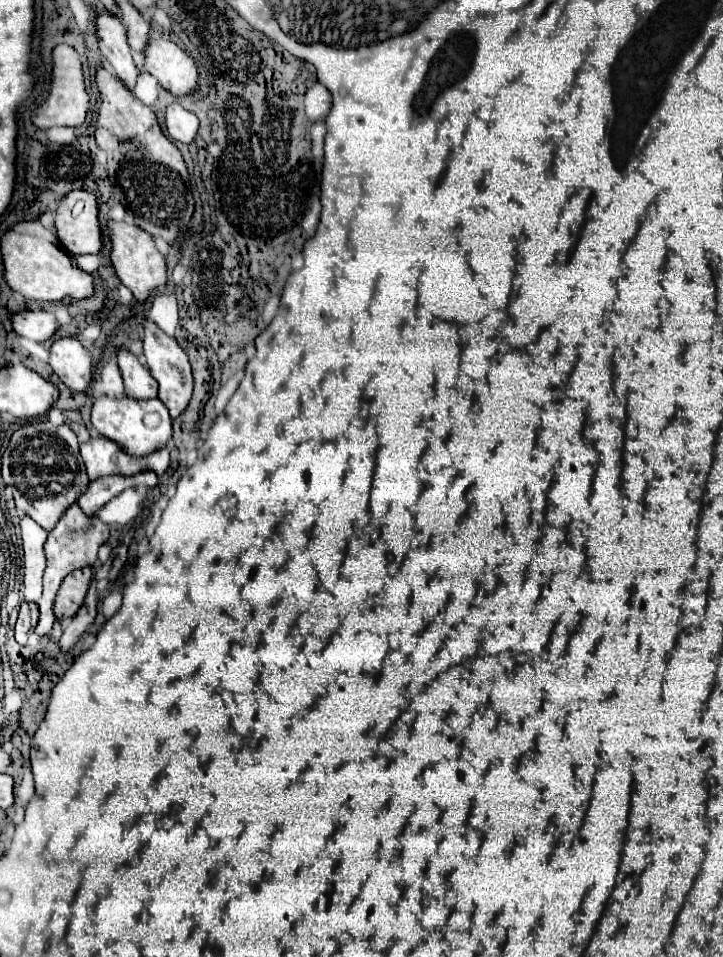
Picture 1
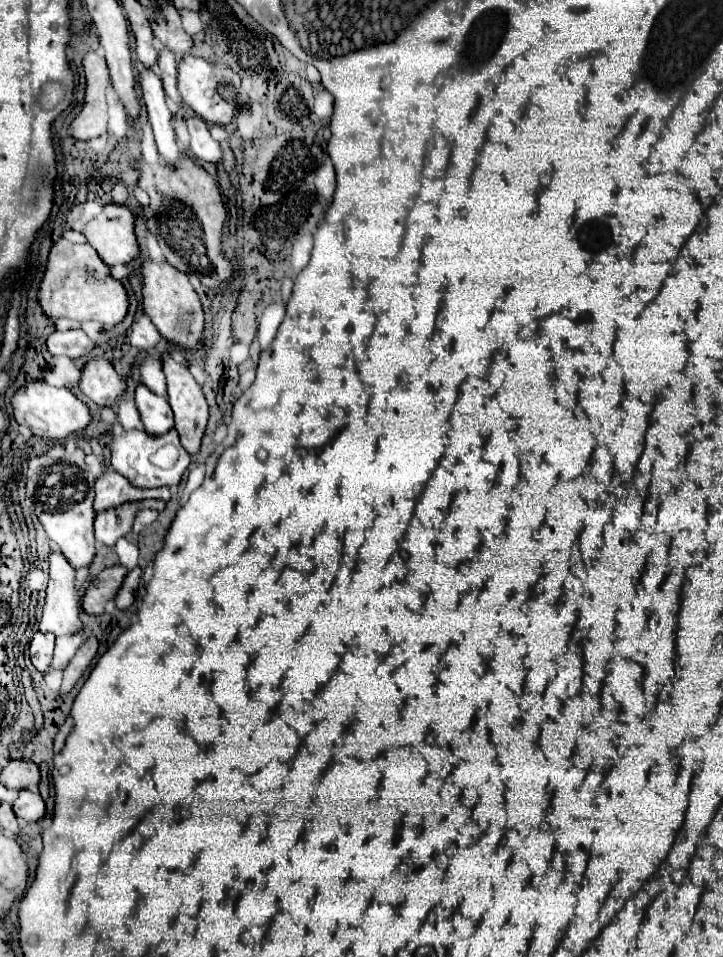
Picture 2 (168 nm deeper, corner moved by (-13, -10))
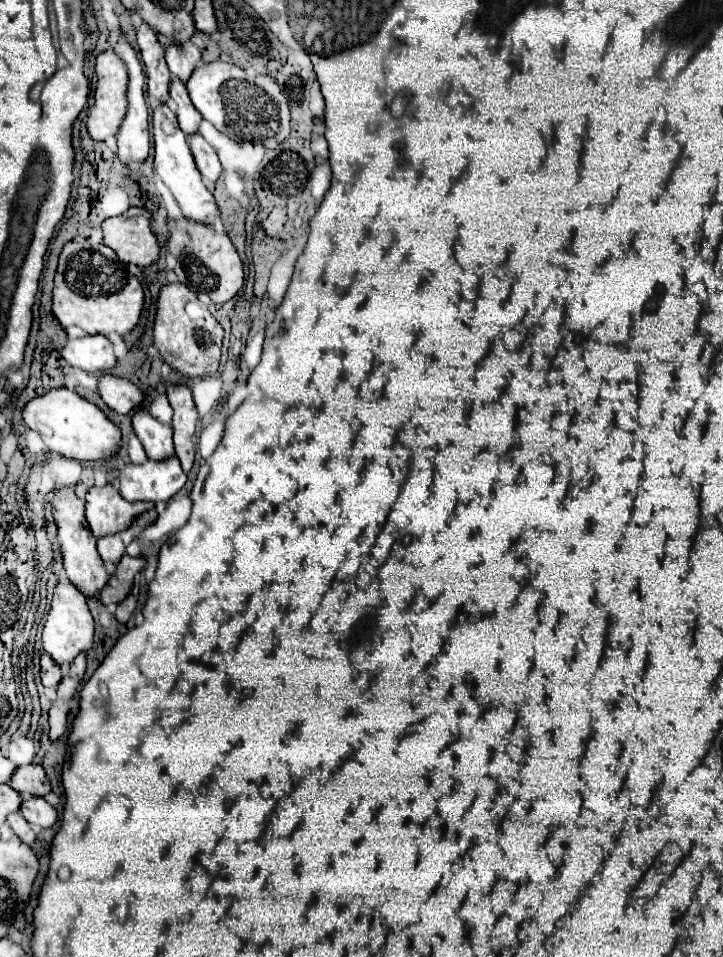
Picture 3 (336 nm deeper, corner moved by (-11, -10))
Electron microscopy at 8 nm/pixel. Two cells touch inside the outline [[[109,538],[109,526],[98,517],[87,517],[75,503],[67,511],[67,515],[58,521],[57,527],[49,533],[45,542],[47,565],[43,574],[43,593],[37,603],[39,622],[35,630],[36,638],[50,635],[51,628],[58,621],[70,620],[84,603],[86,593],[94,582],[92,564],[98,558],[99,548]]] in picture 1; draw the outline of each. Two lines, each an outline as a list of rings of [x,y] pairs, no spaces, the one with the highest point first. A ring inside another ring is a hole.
[[[75,503],[67,511],[67,515],[58,521],[57,527],[49,533],[45,542],[45,553],[47,565],[43,574],[43,593],[37,603],[39,608],[39,622],[35,630],[36,638],[47,637],[50,635],[51,628],[56,626],[58,619],[53,610],[54,601],[62,581],[68,574],[76,570],[91,566],[98,558],[99,548],[107,542],[109,538],[109,526],[98,517],[87,517],[79,510]]]
[[[86,566],[64,578],[53,606],[58,621],[62,618],[66,618],[64,621],[70,620],[82,607],[86,593],[94,582],[92,572],[91,566]]]

